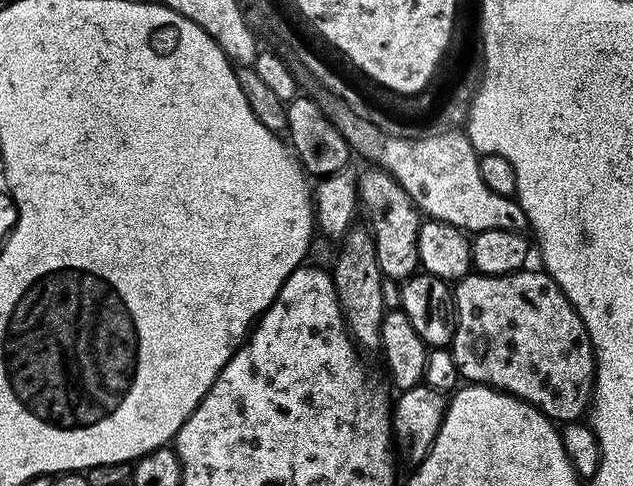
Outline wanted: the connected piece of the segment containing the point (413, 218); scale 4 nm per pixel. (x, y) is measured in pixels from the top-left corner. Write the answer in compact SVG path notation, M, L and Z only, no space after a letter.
M368 166L359 173L357 194L362 205L362 216L369 220L373 244L376 247L377 262L384 278L403 282L415 276L420 268L418 258L418 230L422 213L415 202L398 186L398 182L383 168Z

